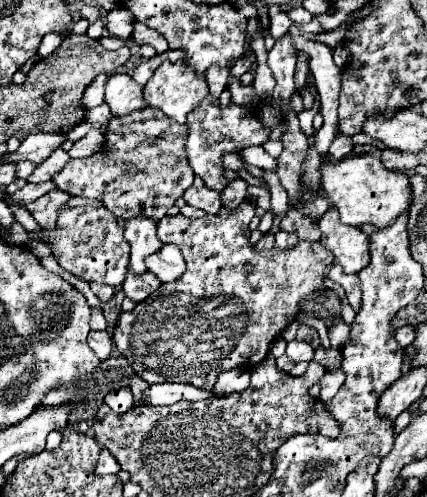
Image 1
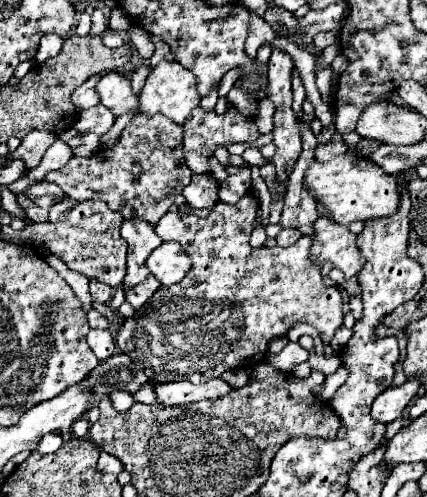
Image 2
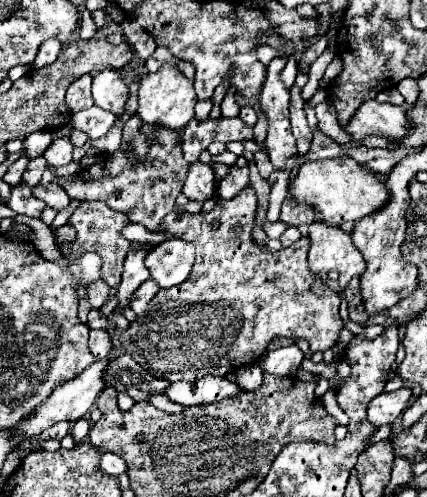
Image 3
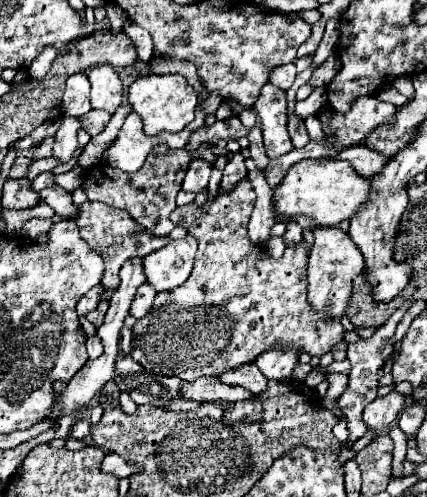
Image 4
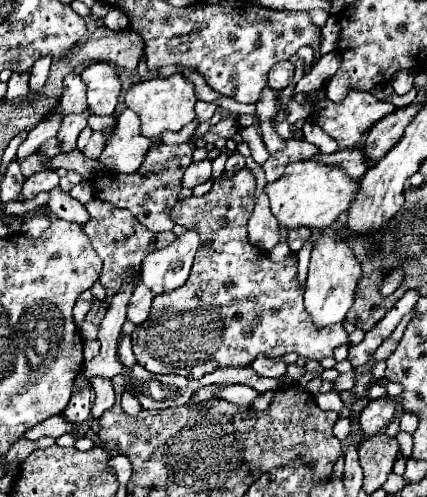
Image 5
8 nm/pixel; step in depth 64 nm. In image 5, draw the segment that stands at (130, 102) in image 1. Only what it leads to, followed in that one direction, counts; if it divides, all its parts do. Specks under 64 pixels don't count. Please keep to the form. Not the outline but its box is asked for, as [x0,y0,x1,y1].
[82,62,120,114]

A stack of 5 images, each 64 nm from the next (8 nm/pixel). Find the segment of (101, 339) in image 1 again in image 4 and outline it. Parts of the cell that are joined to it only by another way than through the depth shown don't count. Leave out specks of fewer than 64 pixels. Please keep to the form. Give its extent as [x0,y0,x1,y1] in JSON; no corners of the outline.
[86,334,104,358]

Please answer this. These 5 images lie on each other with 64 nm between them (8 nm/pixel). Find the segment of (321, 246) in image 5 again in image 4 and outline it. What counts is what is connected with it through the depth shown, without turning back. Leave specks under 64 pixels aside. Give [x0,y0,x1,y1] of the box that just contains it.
[308,226,366,318]

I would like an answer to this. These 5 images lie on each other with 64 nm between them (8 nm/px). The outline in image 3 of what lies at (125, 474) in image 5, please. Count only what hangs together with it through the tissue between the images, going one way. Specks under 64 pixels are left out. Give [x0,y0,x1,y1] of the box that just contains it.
[100,454,126,476]

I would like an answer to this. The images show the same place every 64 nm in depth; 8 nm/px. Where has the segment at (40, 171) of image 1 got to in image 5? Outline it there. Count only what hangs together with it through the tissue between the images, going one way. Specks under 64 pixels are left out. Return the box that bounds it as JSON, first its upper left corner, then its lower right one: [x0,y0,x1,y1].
[56,112,88,152]

